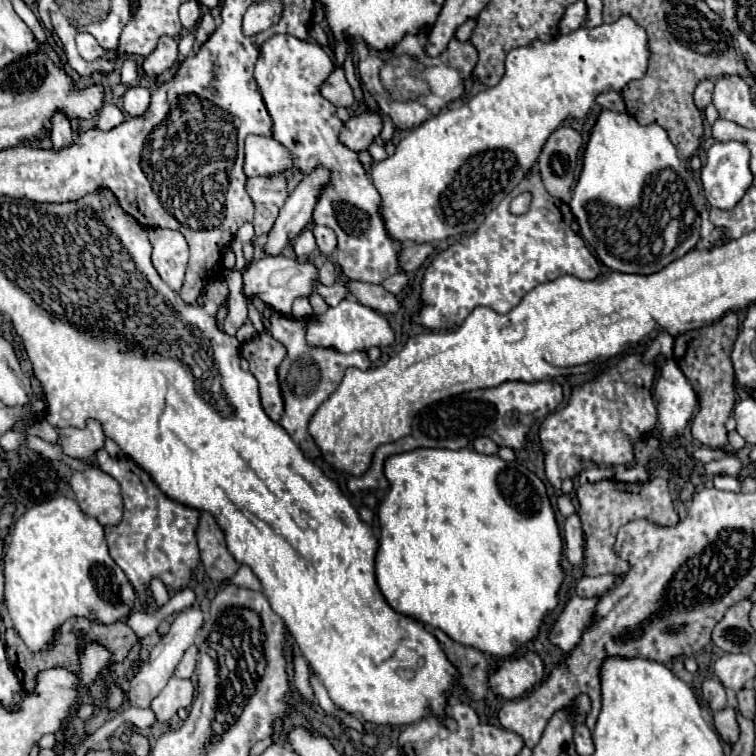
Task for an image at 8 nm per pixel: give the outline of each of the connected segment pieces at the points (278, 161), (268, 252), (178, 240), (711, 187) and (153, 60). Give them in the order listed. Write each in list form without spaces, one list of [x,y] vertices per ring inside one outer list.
[[[251,134],[245,138],[245,174],[273,176],[291,168],[289,152],[269,136]]]
[[[317,168],[311,172],[305,180],[299,182],[299,186],[289,194],[287,202],[283,204],[279,218],[275,220],[273,228],[267,234],[267,244],[263,246],[265,256],[281,256],[285,246],[291,244],[303,228],[311,222],[313,206],[319,196],[319,188],[329,180],[329,172],[325,168]]]
[[[149,228],[149,242],[153,246],[153,266],[159,276],[177,292],[183,284],[189,246],[181,232],[167,228]]]
[[[735,140],[715,142],[707,150],[707,162],[701,168],[701,182],[703,182],[705,198],[713,208],[721,208],[721,210],[733,208],[743,198],[743,194],[747,192],[747,188],[753,182],[753,174],[749,178],[749,150],[747,150],[747,146],[739,144]]]
[[[161,36],[155,50],[143,60],[143,64],[141,64],[143,72],[147,76],[159,76],[161,72],[165,72],[167,68],[171,68],[175,64],[175,60],[177,60],[175,52],[177,52],[175,40],[169,36]]]

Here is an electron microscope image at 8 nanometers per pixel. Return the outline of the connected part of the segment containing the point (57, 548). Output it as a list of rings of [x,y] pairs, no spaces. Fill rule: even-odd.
[[[57,496],[49,502],[35,504],[13,524],[7,550],[3,556],[3,566],[5,606],[13,620],[13,628],[27,644],[27,648],[33,652],[47,648],[55,634],[55,628],[67,618],[85,616],[89,620],[99,620],[103,624],[125,620],[137,598],[131,582],[107,552],[103,526],[97,520],[87,518],[81,512],[79,504],[67,496]]]

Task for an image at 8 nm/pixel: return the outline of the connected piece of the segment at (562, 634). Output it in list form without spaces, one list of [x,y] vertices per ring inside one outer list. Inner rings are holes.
[[[573,596],[563,612],[557,616],[555,624],[549,630],[549,642],[561,648],[563,652],[569,652],[579,640],[585,630],[585,626],[593,618],[593,608],[595,608],[597,598],[579,598]]]

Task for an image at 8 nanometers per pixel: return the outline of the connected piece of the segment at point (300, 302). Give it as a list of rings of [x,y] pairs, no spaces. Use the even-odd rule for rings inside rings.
[[[297,298],[293,302],[293,316],[295,318],[307,318],[307,316],[313,316],[313,308],[309,304],[307,298]]]

